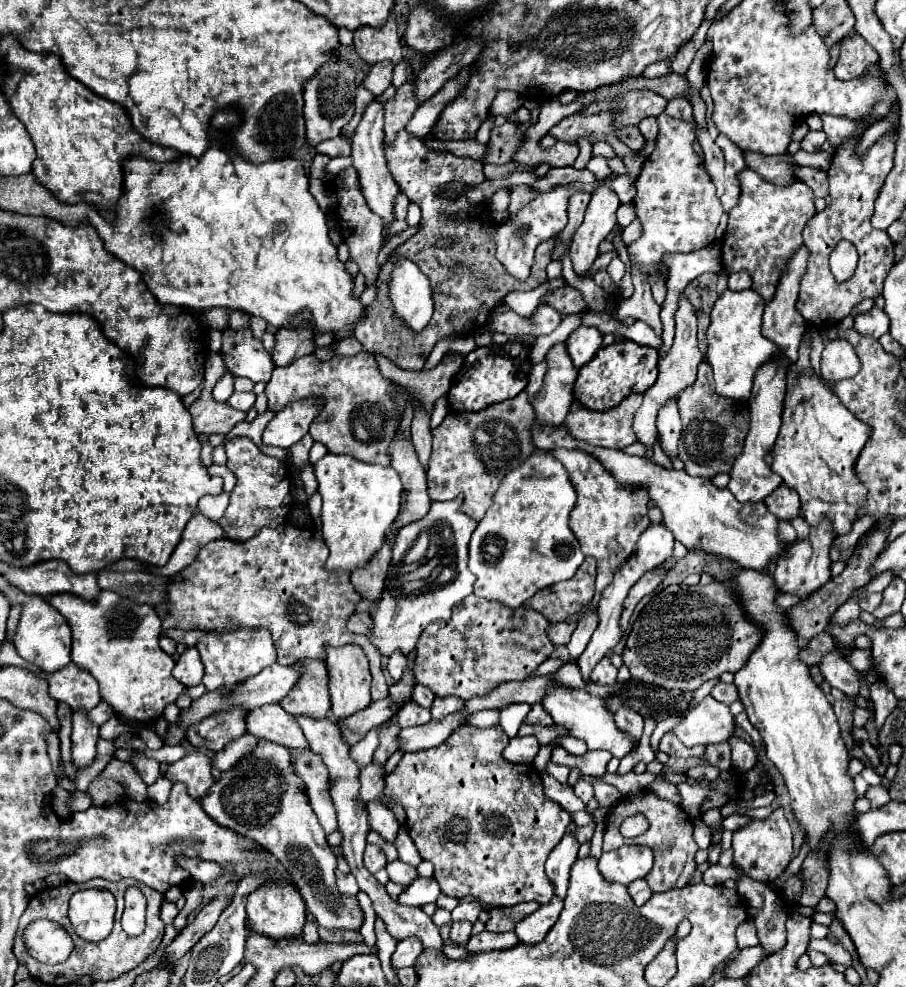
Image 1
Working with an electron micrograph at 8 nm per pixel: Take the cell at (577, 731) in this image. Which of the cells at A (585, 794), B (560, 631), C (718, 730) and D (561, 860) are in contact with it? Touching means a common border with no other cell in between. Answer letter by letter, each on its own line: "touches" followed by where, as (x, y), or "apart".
A: apart
B: apart
C: apart
D: apart

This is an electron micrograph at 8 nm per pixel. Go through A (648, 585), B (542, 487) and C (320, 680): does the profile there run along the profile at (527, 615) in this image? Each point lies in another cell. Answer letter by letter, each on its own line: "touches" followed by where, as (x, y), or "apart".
A: apart
B: touches (496, 601)
C: apart

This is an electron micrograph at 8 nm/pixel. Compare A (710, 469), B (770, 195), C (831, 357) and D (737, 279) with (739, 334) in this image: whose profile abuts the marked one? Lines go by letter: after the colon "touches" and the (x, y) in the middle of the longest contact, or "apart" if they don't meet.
A: touches (715, 388)
B: touches (759, 295)
C: apart
D: touches (737, 291)

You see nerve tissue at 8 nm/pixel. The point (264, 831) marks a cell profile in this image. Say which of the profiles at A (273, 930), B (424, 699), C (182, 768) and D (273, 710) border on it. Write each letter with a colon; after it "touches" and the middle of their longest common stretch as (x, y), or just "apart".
A: touches (302, 897)
B: apart
C: touches (208, 791)
D: touches (274, 742)

